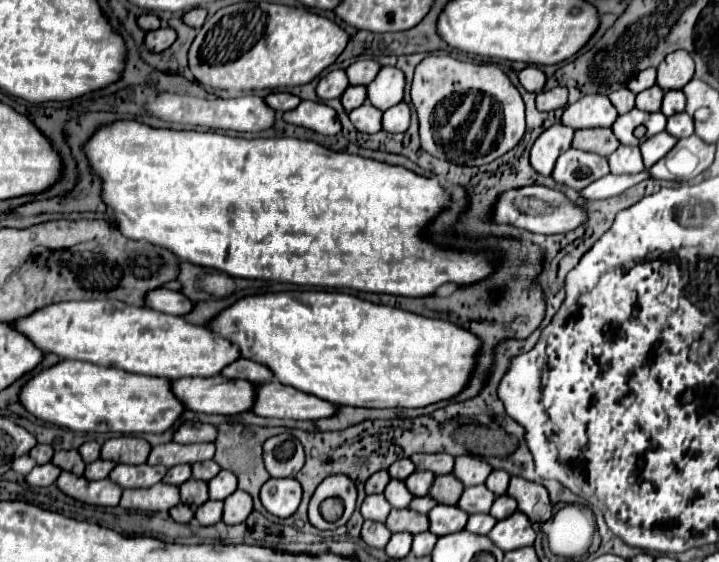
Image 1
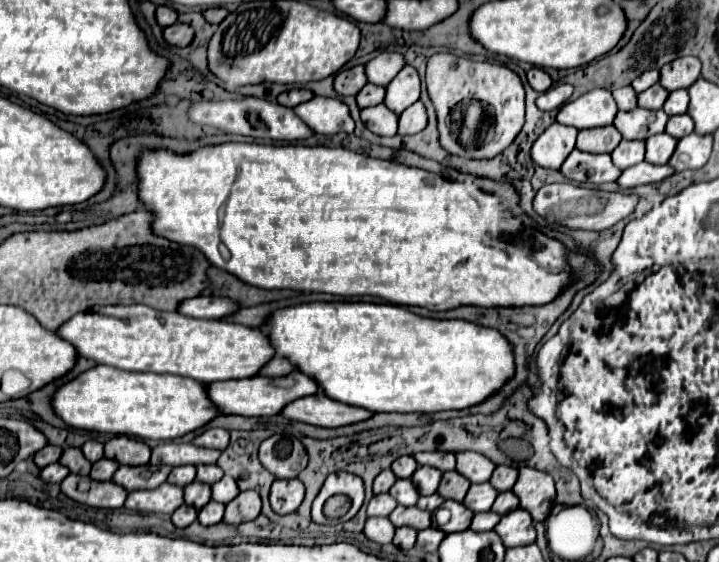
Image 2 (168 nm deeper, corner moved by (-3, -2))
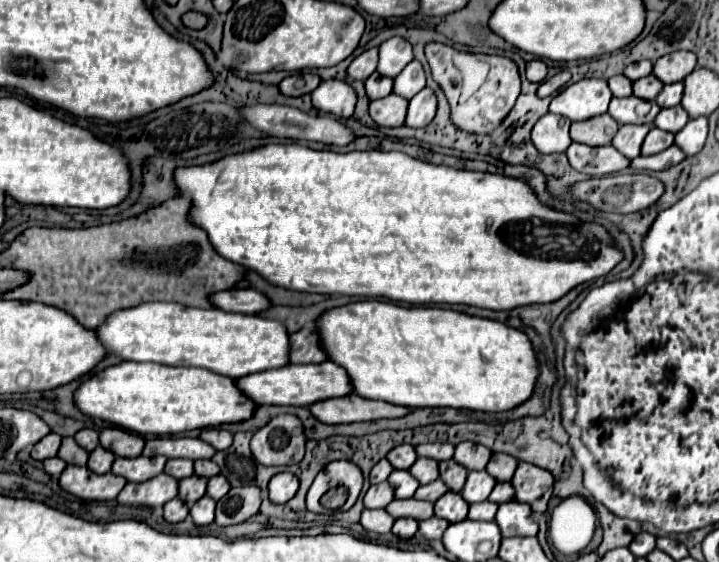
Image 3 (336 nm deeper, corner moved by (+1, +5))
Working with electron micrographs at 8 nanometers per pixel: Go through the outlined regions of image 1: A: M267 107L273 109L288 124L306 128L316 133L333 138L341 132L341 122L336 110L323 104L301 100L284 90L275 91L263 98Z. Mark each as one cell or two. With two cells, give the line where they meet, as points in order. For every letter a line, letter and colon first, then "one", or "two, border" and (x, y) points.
A: two, border (301, 100), (294, 108), (286, 110), (280, 115)

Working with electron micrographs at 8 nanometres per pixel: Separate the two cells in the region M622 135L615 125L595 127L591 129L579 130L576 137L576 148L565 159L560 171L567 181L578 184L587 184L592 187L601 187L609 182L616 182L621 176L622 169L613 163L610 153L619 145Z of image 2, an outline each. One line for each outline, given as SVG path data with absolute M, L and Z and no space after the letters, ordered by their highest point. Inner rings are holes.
M615 125L579 130L576 137L576 149L586 153L612 153L622 140Z
M576 148L565 159L560 171L567 181L592 187L616 182L622 174L622 169L616 167L609 153L586 153Z

